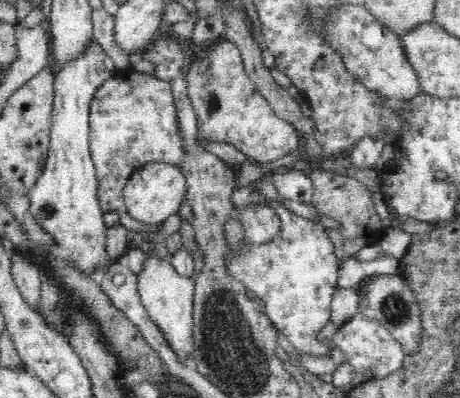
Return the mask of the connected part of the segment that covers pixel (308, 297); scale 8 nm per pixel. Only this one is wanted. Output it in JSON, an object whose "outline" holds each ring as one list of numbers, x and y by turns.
{"outline":[[251,184,242,186,242,189,234,186,232,205,240,211,252,206,272,208,278,214,280,232,264,244,252,243,246,239,243,222,237,218,228,218,224,226,225,243,230,251,227,273,236,282,254,290,254,294,264,302,265,314,299,352,330,358,327,346,316,341,320,328,331,320,331,303,339,291,339,261,327,230,322,224,291,212,280,202,262,199,262,196,254,193]]}

